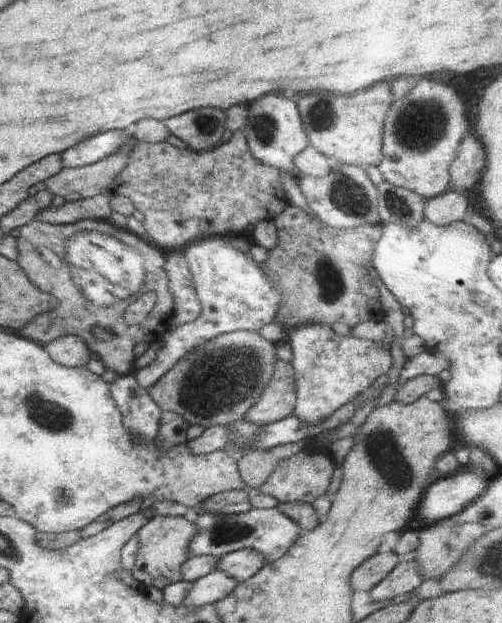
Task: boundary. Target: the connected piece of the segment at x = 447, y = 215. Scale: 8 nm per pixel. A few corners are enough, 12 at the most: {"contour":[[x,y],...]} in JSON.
{"contour":[[449,188],[426,199],[424,218],[448,225],[465,218],[467,198]]}

